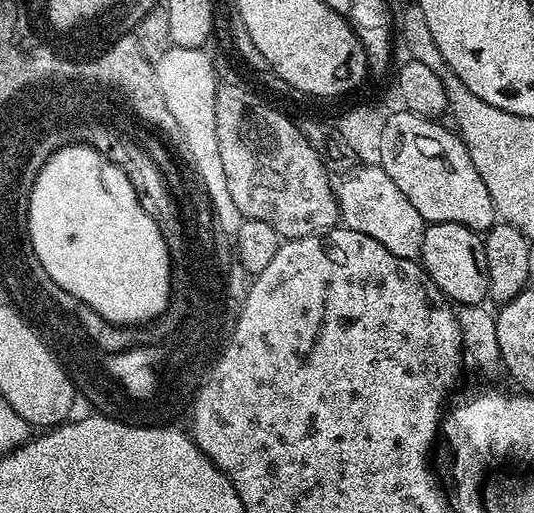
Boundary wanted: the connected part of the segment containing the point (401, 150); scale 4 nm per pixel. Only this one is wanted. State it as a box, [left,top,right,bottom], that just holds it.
[379,109,497,232]

